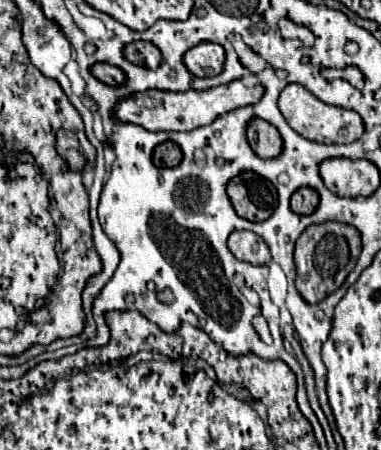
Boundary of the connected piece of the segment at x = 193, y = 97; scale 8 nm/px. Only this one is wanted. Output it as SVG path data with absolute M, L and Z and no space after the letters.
M241 79L233 83L225 83L219 87L211 87L207 91L185 91L185 93L169 93L169 91L155 91L149 89L145 93L137 93L133 97L123 99L113 113L117 121L123 123L137 123L149 131L191 131L203 125L213 123L217 117L237 109L247 107L261 101L265 89L261 85L245 87Z

